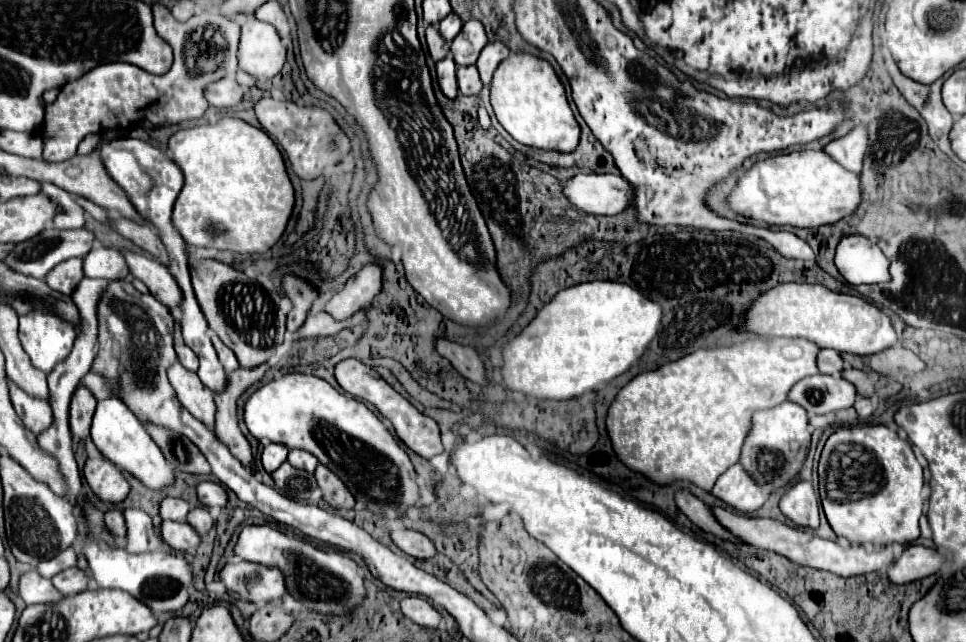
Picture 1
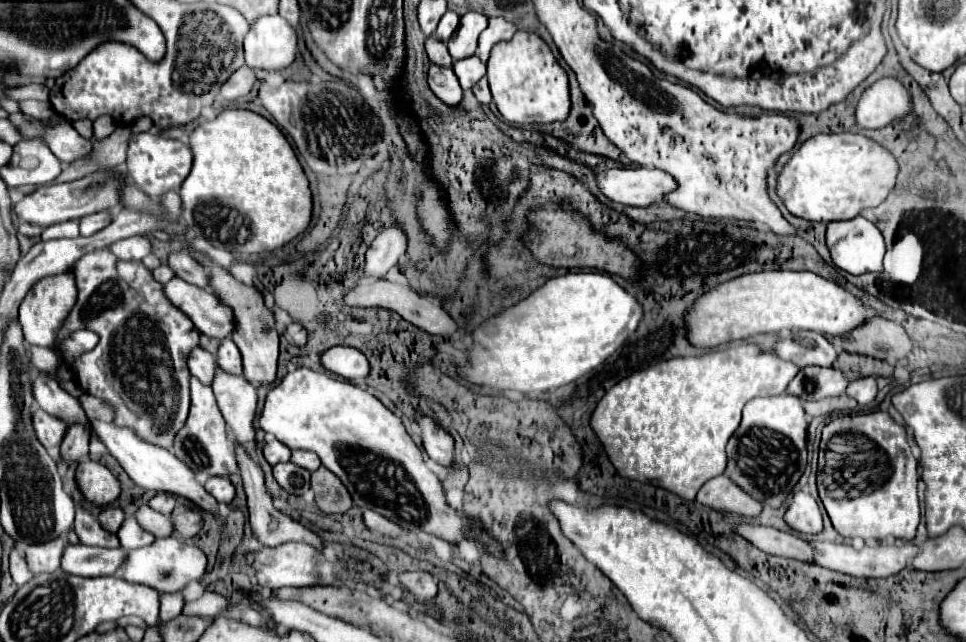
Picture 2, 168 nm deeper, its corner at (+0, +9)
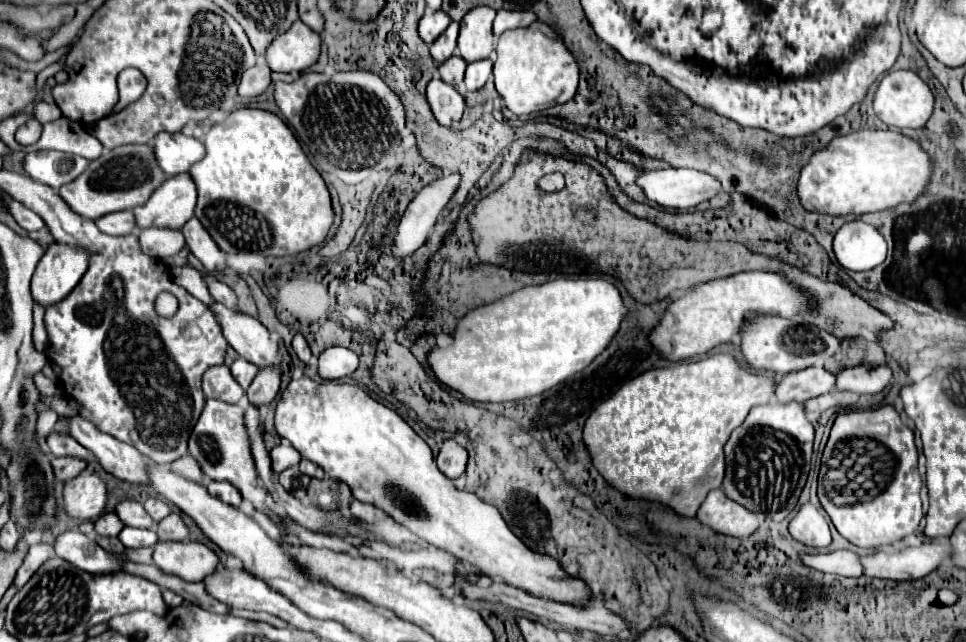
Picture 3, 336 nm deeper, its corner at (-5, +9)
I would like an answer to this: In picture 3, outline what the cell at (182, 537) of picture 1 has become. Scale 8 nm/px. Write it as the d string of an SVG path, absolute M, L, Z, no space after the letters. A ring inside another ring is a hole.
M124 500L116 506L116 516L124 526L132 528L152 528L152 518L144 512L144 506L134 500Z

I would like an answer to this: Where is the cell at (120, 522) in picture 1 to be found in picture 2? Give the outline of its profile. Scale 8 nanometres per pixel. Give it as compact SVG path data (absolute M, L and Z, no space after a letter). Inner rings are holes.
M107 506L107 508L103 508L101 514L99 514L101 526L103 526L105 530L109 530L109 532L117 532L117 528L123 524L123 518L125 518L125 514L123 514L123 510L117 508L117 506Z

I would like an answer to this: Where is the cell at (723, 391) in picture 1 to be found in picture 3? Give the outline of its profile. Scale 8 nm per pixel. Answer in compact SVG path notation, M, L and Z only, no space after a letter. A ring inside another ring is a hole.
M714 354L698 362L670 364L666 368L648 370L632 378L630 382L622 384L616 394L598 404L584 424L582 438L594 468L618 492L630 498L656 500L686 518L696 516L704 526L712 528L716 534L748 538L758 528L756 514L748 512L744 506L730 500L724 492L716 490L720 488L724 478L722 448L728 442L732 430L738 428L740 422L744 422L750 408L766 404L774 396L774 388L774 378L766 378L752 372L750 368L734 362L728 354Z

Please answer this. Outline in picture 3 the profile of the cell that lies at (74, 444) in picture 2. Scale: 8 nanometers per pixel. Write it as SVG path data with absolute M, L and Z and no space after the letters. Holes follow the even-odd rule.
M52 458L50 464L52 464L54 476L56 476L58 482L72 480L86 468L86 462L76 460L76 458Z

